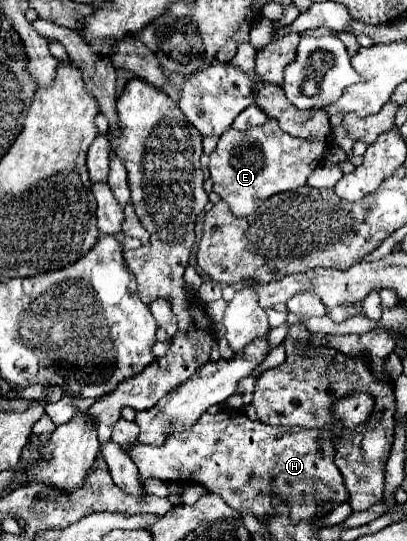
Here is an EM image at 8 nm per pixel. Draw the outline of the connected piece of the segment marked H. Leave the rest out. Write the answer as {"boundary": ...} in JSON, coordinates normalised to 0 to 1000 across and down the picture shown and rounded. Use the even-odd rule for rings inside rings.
{"boundary":[[[870,725],[821,743],[811,758],[821,769],[816,791],[791,787],[767,795],[737,787],[654,787],[639,776],[614,776],[609,769],[565,758],[531,765],[501,762],[477,787],[428,799],[398,828],[339,821],[314,843],[339,861],[344,887],[373,880],[403,891],[496,895],[511,909],[541,913],[575,943],[614,946],[639,965],[644,954],[673,946],[668,917],[683,917],[688,928],[713,932],[713,969],[732,969],[732,961],[762,961],[762,954],[781,946],[781,932],[811,932],[811,939],[801,939],[806,950],[830,932],[850,928],[855,909],[840,876],[821,858],[821,810],[830,810],[840,795],[870,795],[894,784],[914,758],[919,736],[909,736],[909,728]]]}

